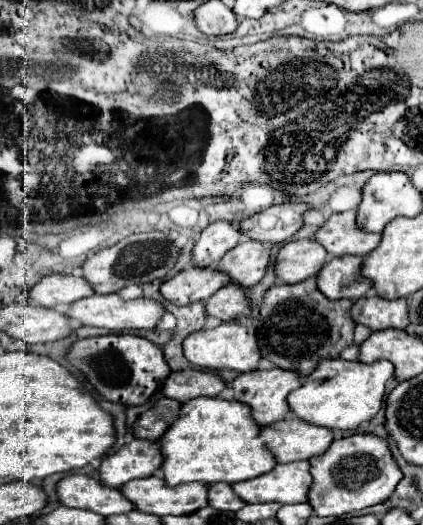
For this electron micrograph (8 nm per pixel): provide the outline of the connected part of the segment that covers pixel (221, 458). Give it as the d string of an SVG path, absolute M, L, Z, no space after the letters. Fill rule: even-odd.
M199 396L195 400L189 400L181 406L179 420L171 424L171 428L159 438L161 448L163 448L163 476L167 486L177 486L185 482L243 482L255 476L261 476L265 472L271 472L275 468L275 454L265 446L265 442L259 438L261 426L255 422L251 408L247 404L237 402L237 400L221 400L221 398L209 398L209 396Z

